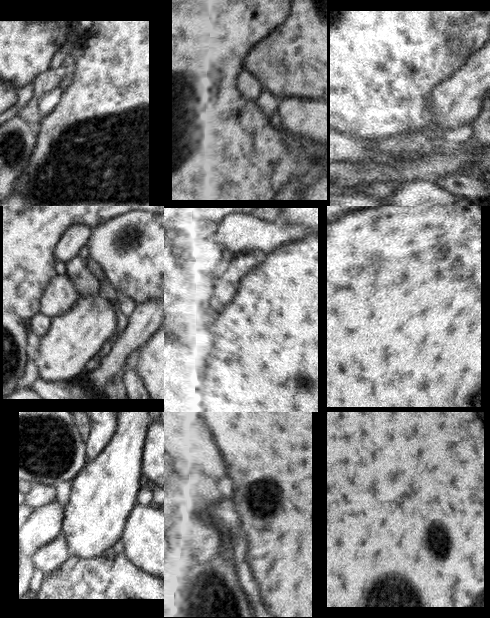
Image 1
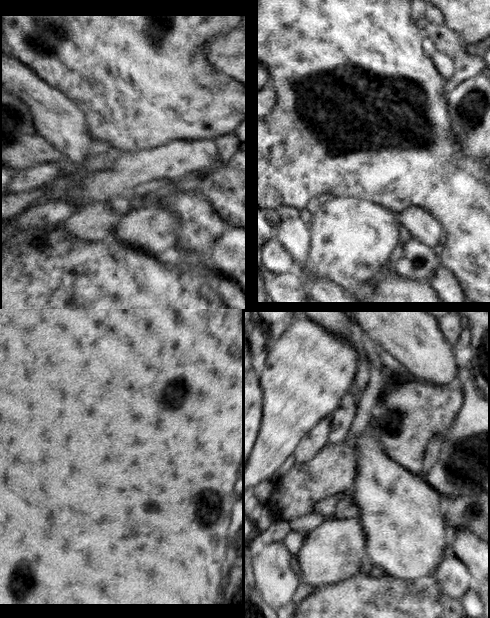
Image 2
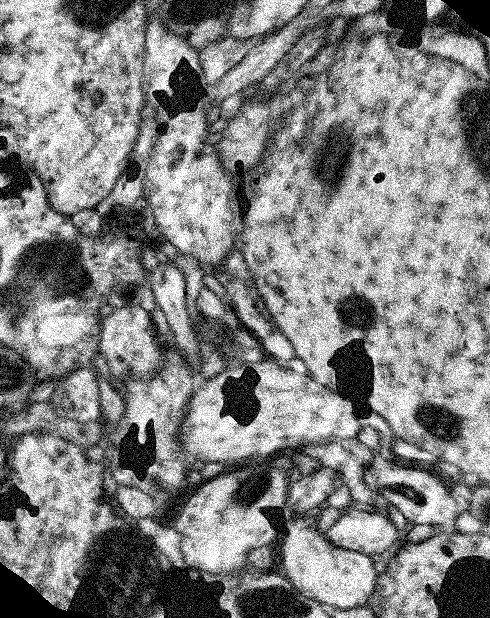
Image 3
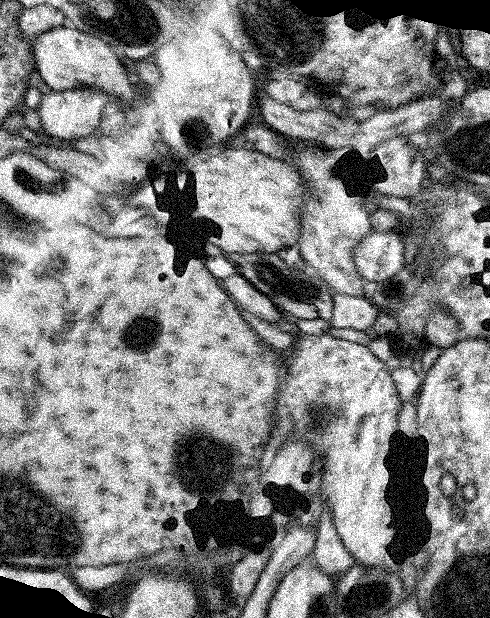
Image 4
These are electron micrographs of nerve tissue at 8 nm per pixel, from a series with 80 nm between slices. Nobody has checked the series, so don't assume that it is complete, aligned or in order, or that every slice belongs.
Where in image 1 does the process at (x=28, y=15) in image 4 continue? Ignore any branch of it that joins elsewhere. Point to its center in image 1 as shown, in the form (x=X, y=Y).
(x=49, y=558)

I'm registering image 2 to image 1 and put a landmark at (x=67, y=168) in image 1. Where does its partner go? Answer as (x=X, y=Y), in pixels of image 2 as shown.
(x=414, y=121)

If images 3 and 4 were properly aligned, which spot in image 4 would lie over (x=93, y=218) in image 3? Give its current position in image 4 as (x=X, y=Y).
(x=437, y=349)

